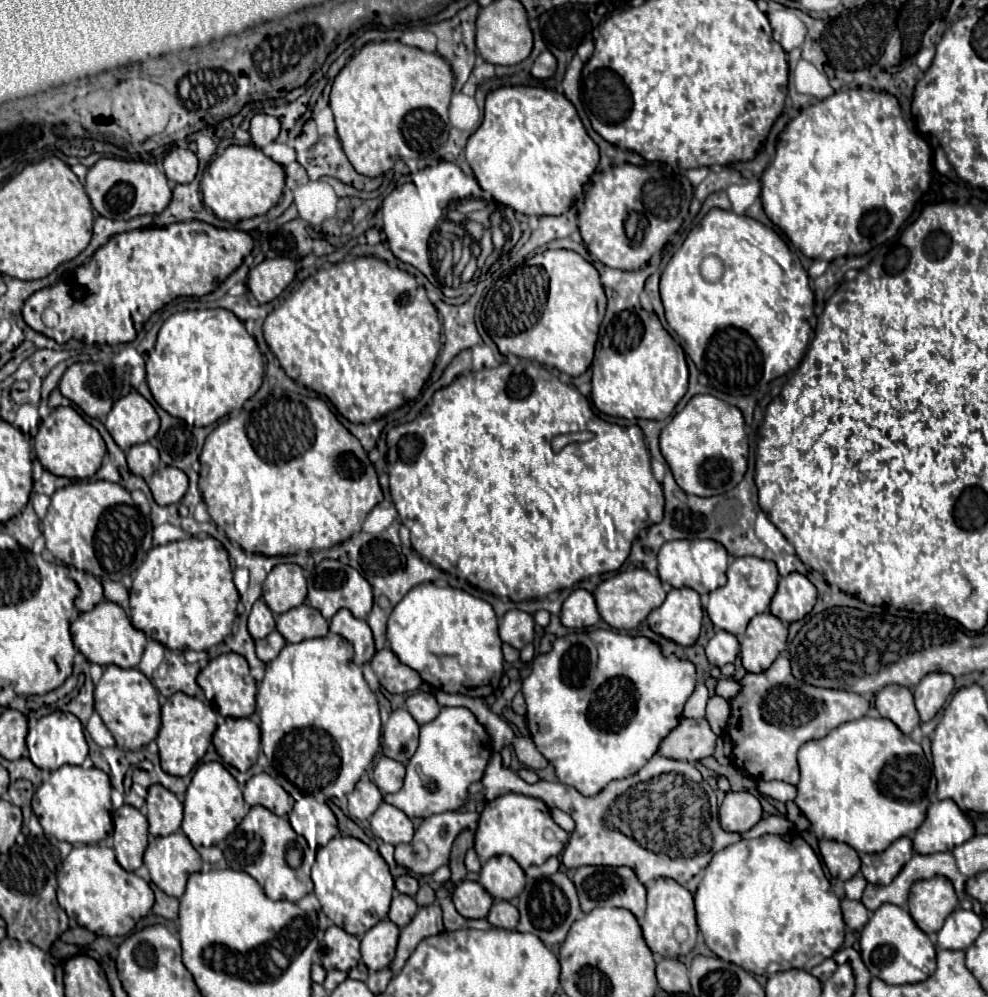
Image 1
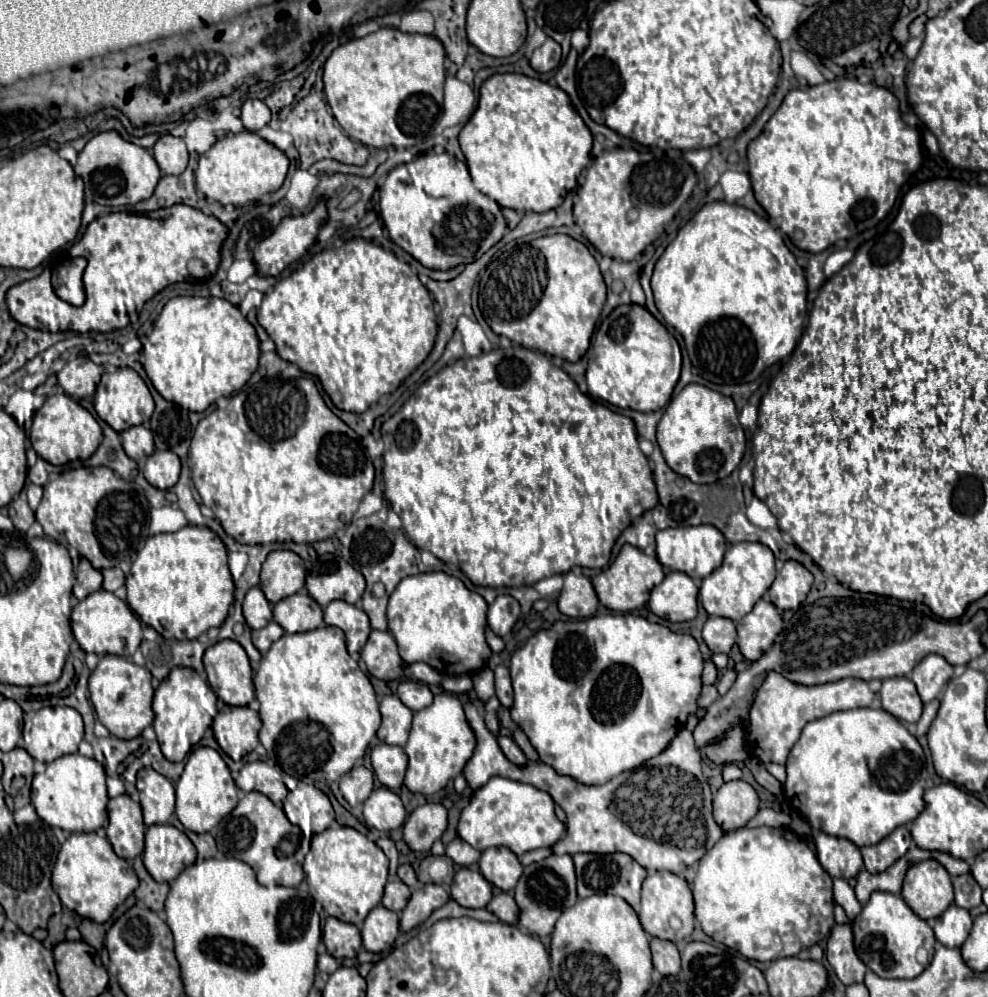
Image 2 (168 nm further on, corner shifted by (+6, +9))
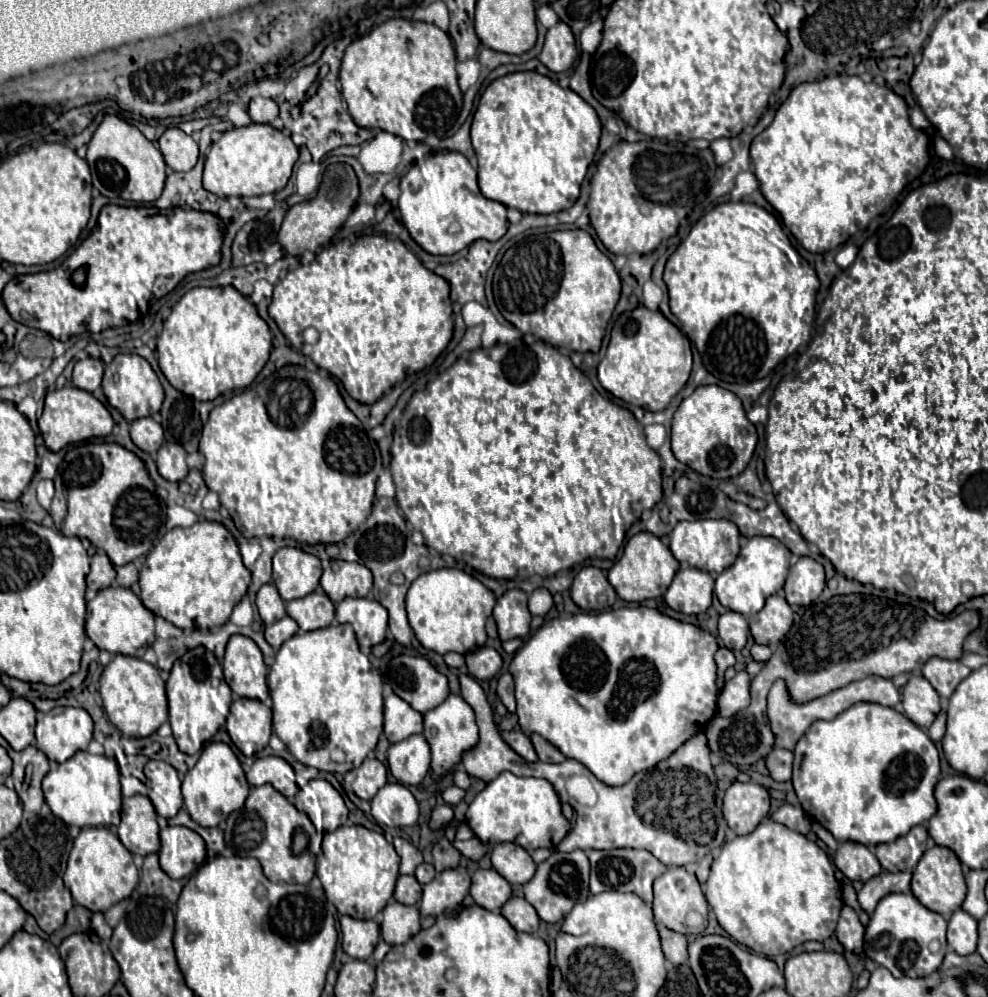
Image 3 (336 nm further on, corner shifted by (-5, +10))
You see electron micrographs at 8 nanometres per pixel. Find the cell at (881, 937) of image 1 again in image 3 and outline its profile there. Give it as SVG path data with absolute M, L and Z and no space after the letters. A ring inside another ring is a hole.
M888 894L884 896L876 910L870 916L870 924L866 926L864 936L864 952L876 964L888 968L896 978L910 976L920 978L932 974L942 964L946 950L946 920L938 914L922 906L912 894ZM932 940L942 942L936 954L930 952L928 944Z

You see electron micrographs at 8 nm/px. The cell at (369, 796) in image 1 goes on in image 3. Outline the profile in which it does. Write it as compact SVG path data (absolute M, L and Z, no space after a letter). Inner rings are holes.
M366 758L356 770L346 772L342 786L346 792L356 794L364 802L370 802L384 784L386 766L378 758Z

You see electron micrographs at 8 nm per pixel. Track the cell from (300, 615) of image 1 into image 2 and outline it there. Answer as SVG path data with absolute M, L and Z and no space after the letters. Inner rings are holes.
M295 593L273 605L273 621L279 623L285 629L285 633L311 631L311 629L317 629L323 625L323 609L307 593Z

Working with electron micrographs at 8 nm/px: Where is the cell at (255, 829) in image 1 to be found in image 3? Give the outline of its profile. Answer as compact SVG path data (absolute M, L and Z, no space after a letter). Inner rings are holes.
M264 784L252 788L244 808L226 818L224 840L234 854L254 856L268 880L308 884L314 876L314 862L321 852L323 834L318 833L310 818L298 812L294 804L290 804L274 786Z

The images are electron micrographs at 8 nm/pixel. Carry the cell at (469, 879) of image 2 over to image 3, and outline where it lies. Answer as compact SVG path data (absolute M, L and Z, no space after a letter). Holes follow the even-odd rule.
M476 870L472 874L470 896L486 910L500 910L512 896L512 886L496 870Z

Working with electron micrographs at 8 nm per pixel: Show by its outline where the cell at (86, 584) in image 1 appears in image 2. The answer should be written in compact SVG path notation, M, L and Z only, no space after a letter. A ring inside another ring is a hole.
M81 559L79 567L77 567L77 581L73 585L73 595L77 599L85 599L89 593L101 589L101 573L87 561L87 559Z

